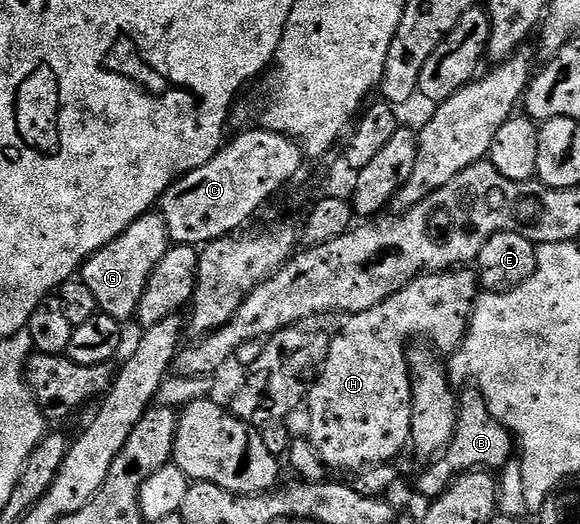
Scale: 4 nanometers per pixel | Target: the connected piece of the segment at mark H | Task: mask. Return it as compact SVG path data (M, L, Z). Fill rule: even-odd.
M475 271L425 272L398 290L398 294L378 302L378 306L370 306L370 310L357 312L345 319L348 321L341 326L340 333L327 345L322 367L306 401L306 436L325 466L329 469L341 468L344 472L356 472L359 468L368 470L377 464L392 464L395 456L404 447L409 447L412 438L412 373L408 370L408 339L411 336L425 336L429 340L425 341L433 349L444 354L455 352L468 333L477 295Z

